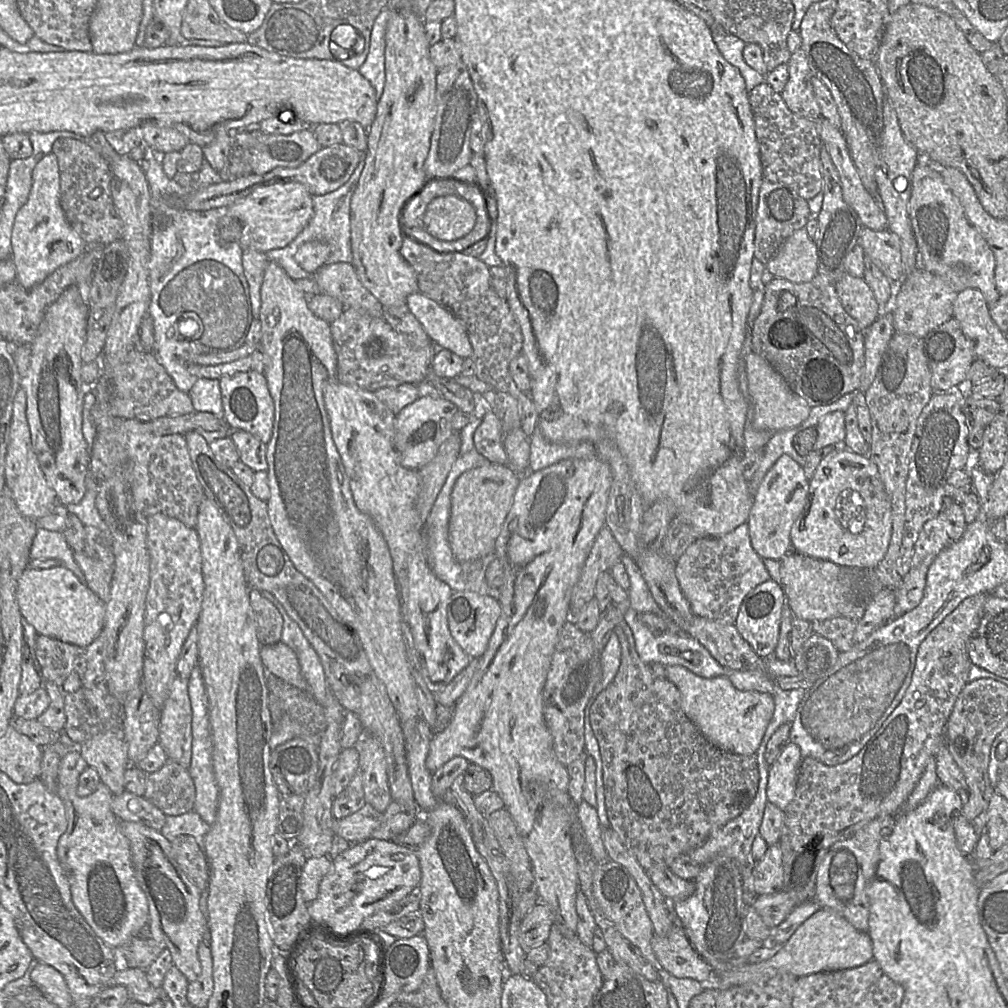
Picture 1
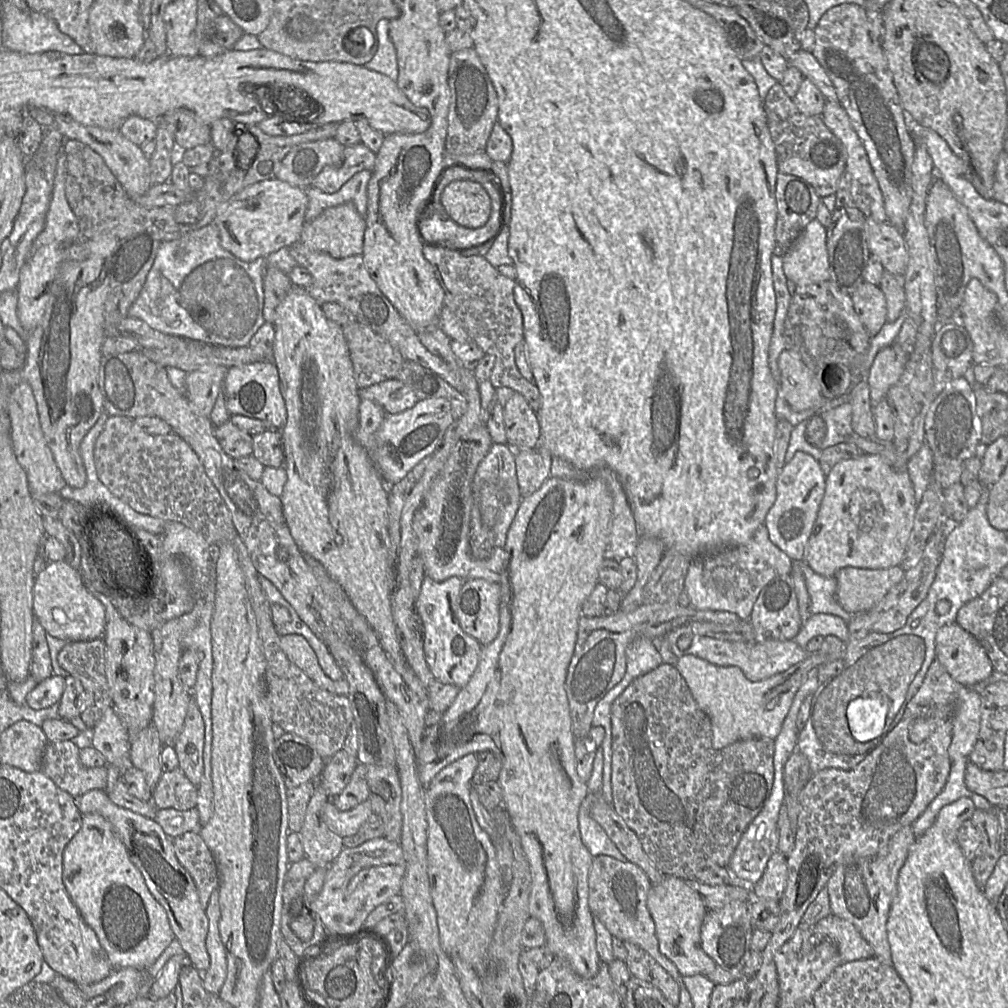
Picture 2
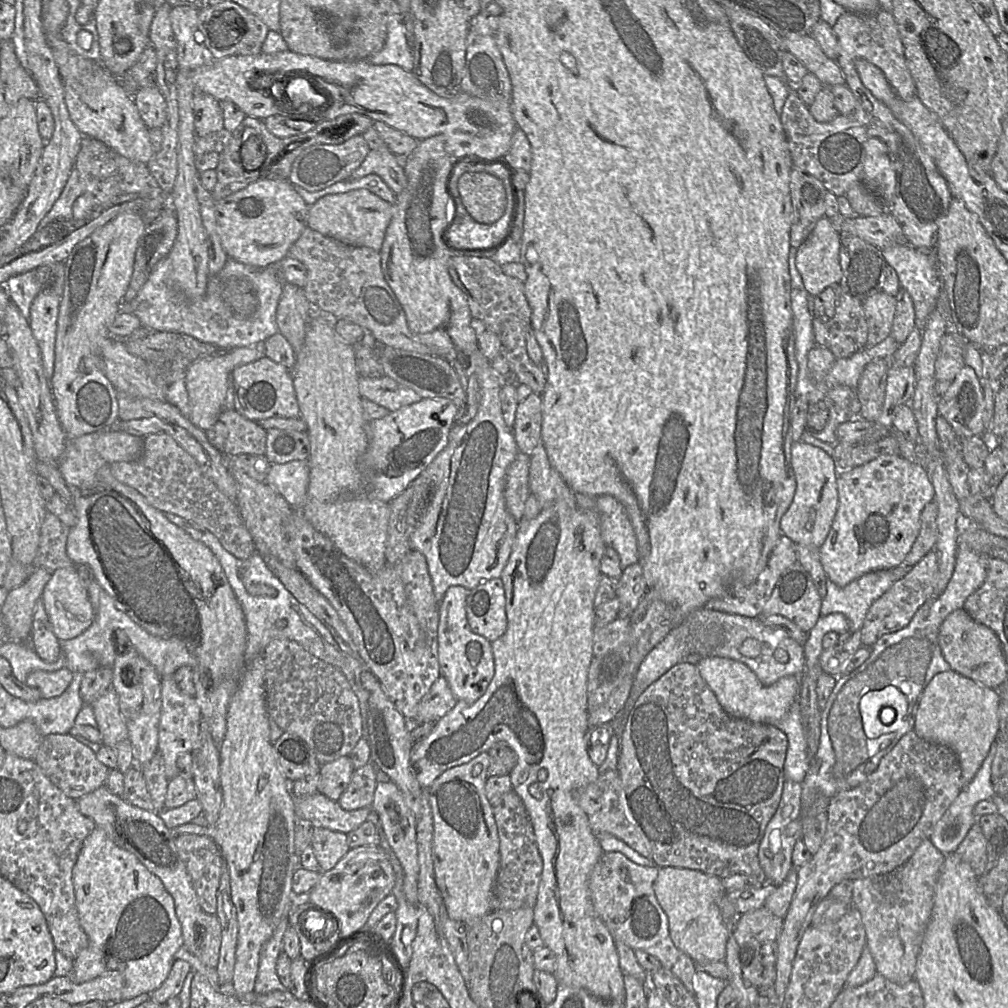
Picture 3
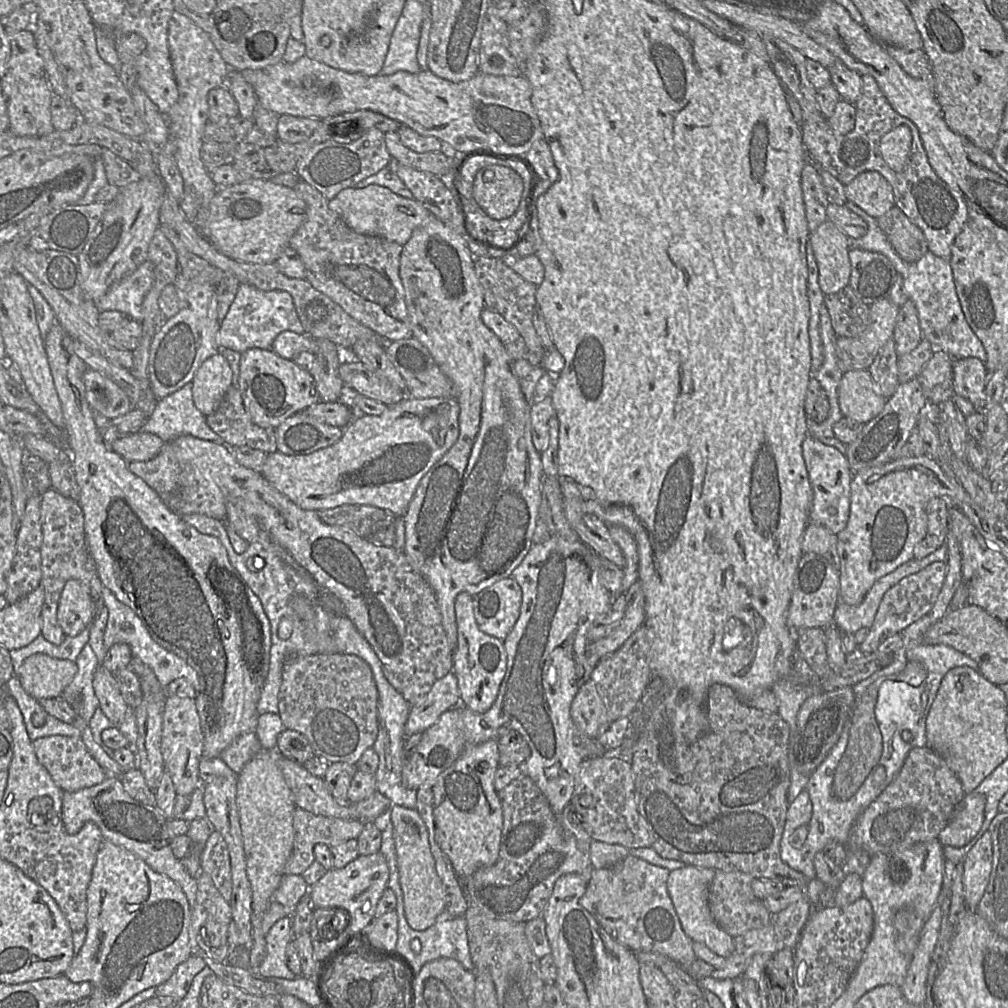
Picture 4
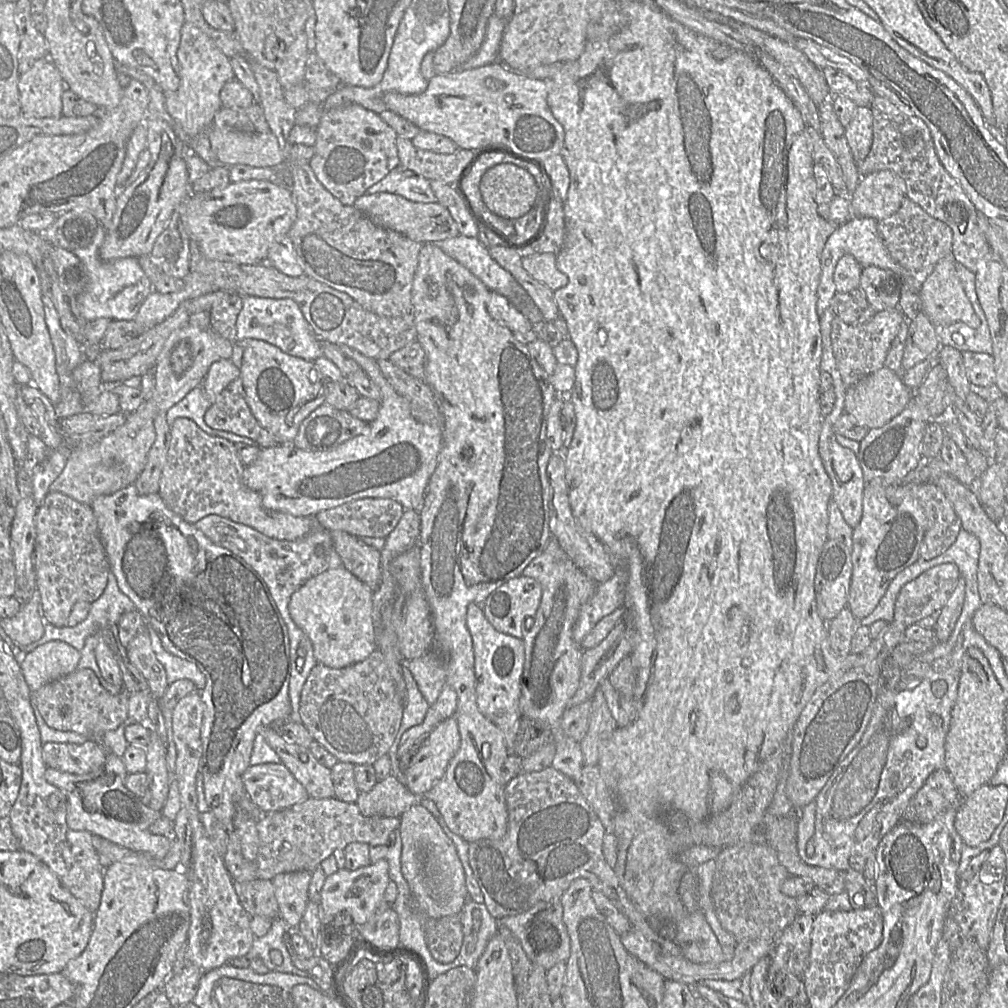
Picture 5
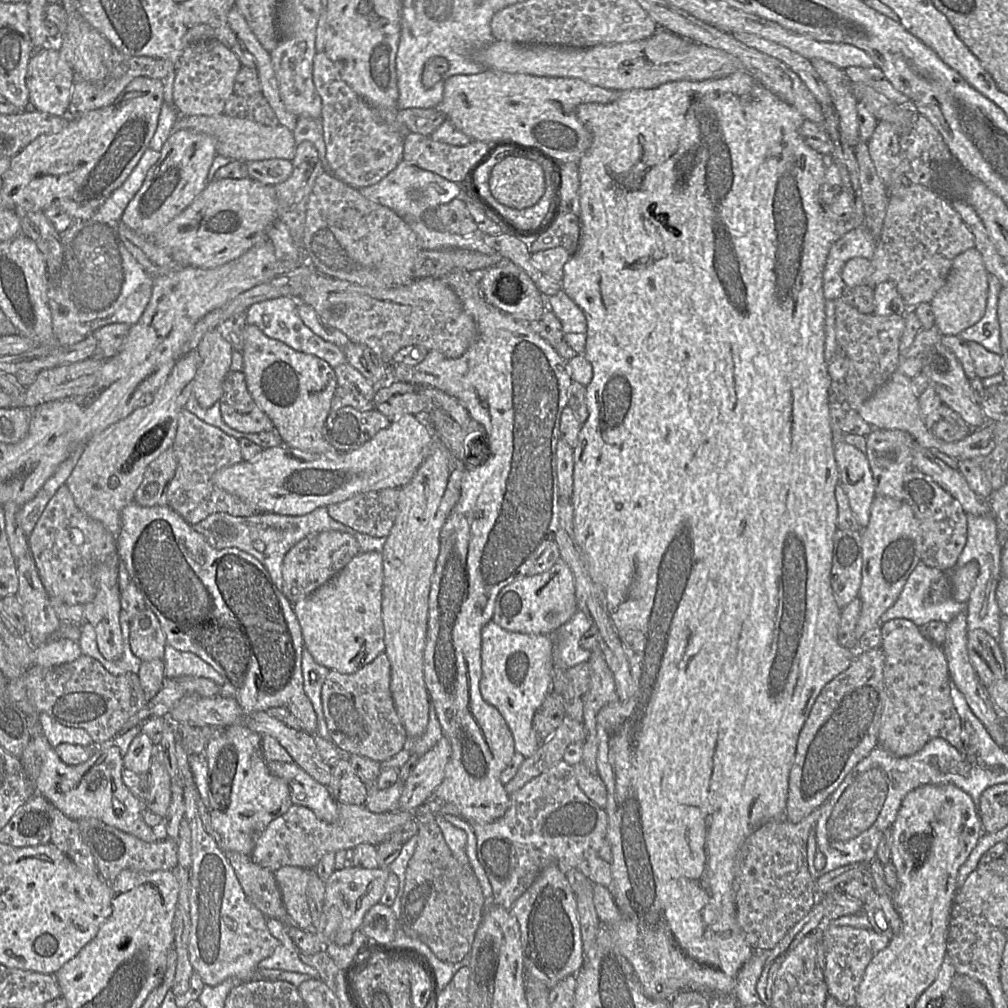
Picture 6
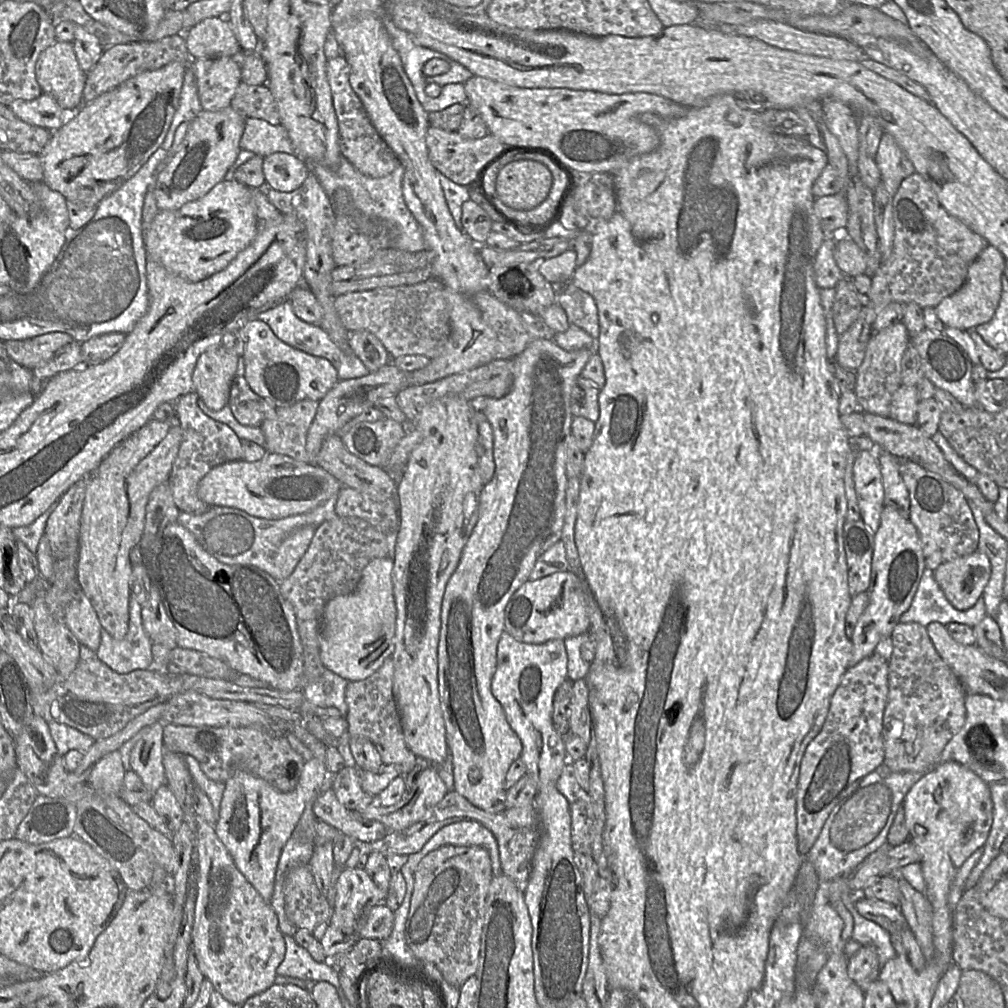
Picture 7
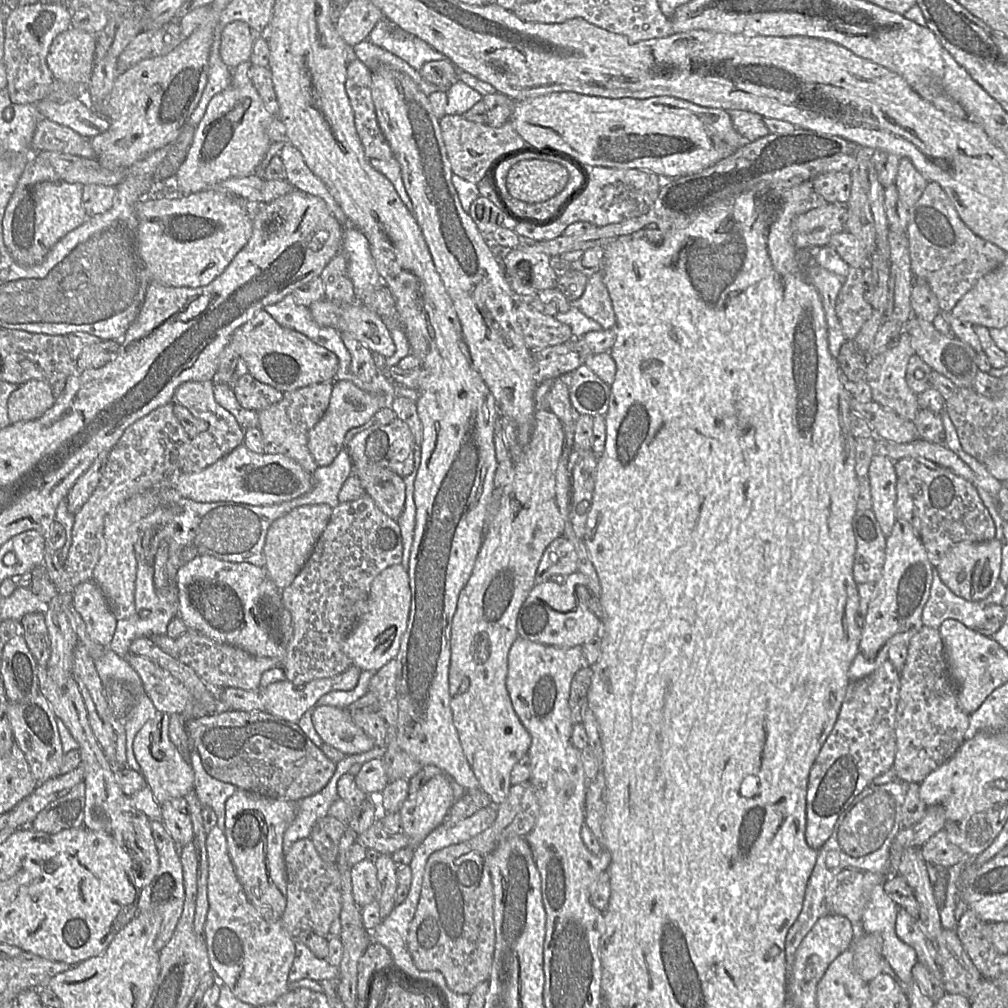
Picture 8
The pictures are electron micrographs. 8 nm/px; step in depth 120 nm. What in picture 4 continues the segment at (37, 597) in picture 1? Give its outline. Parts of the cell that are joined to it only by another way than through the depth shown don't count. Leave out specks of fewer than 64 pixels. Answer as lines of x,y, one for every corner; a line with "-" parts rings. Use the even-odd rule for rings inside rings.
80,580
66,582
58,604
57,620
65,636
76,636
92,621
93,598
89,586

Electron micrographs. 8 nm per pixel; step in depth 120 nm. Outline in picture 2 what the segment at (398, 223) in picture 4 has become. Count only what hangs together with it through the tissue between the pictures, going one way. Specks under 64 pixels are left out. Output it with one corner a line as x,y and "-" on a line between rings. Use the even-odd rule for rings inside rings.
345,203
327,208
312,221
305,222
300,241
311,250
327,253
336,259
343,259
362,254
365,229
365,219
355,205

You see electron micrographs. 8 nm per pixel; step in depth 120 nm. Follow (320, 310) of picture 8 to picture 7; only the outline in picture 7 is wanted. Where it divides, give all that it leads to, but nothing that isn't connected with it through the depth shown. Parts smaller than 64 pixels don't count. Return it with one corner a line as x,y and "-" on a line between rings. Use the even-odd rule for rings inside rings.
368,331
350,333
349,345
370,373
378,371
389,362
389,353
383,344

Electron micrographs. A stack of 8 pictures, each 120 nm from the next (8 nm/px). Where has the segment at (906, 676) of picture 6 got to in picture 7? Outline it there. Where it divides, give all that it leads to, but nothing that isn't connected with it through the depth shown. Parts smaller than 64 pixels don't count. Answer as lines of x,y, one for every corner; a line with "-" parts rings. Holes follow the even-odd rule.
899,622
890,638
893,652
888,660
889,692
883,715
884,764
893,772
926,773
940,764
945,746
965,723
965,690
936,651
926,627

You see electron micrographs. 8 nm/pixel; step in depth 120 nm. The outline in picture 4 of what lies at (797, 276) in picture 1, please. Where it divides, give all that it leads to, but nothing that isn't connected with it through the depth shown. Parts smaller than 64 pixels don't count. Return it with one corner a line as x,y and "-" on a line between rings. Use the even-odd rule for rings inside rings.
826,220
811,232
808,240
818,268
818,283
824,294
838,292
848,286
851,264
851,241
833,223

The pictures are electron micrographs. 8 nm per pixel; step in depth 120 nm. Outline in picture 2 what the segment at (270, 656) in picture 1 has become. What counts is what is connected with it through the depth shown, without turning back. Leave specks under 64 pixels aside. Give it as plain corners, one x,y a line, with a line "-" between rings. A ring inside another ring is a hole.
300,635
281,636
279,646
287,658
300,668
317,686
330,693
347,696
349,685
346,679
333,681
322,670
315,652

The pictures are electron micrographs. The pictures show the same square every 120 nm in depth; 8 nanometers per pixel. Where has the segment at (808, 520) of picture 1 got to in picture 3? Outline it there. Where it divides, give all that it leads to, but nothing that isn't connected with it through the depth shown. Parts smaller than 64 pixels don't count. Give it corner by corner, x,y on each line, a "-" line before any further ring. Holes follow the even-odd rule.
883,455
837,476
838,508
820,549
827,578
840,587
861,576
903,565
920,531
924,506
934,500
925,467
896,455

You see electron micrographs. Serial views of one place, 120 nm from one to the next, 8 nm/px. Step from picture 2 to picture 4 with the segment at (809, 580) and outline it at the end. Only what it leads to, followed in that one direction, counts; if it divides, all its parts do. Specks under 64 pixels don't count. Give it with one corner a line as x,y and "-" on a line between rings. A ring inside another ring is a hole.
943,545
922,559
911,559
894,571
878,579
858,605
848,605
839,599
834,612
834,625
842,633
855,633
860,628
869,628
875,618
877,609
885,592
901,579
914,574
929,564
945,562
947,549

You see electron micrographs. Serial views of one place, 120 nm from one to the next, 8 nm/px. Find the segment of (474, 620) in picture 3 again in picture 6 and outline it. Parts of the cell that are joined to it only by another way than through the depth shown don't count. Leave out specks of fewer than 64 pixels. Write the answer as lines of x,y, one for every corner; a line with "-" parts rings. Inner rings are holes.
559,558
548,571
524,576
503,587
497,595
492,620
510,632
552,636
577,610
573,574

